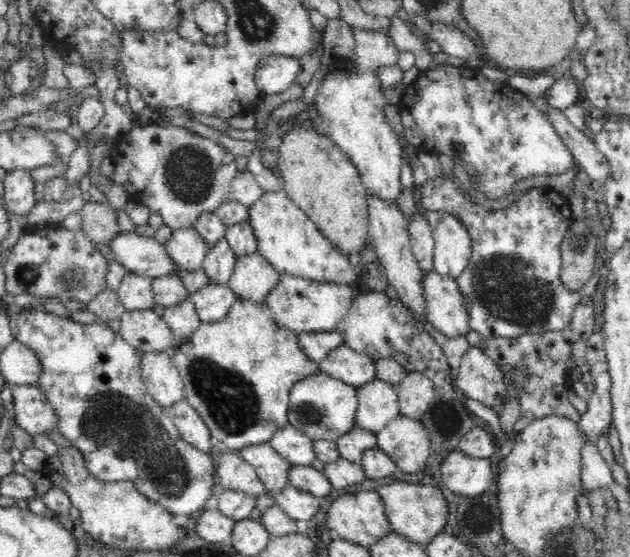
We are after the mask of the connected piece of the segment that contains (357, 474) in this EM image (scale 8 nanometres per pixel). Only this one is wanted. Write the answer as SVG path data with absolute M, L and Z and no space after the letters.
M339 457L335 461L325 463L323 475L329 480L332 489L342 490L346 486L356 484L369 485L365 470L360 462L355 463Z

